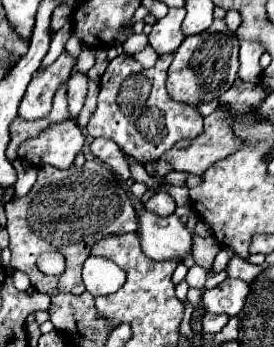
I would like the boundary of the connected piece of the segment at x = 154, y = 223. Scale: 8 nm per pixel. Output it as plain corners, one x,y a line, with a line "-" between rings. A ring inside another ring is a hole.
148,210
138,214
142,252
152,260
184,260
192,250
192,234
176,214
160,218

